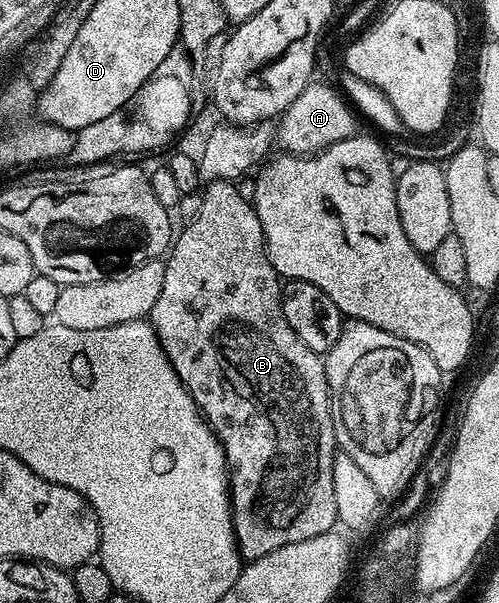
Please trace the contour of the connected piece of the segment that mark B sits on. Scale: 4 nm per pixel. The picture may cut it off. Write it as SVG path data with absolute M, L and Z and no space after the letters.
M218 180L208 183L203 190L199 212L192 220L186 221L184 224L186 225L185 231L183 231L182 234L180 231L180 233L174 237L171 243L171 253L164 259L165 271L163 272L163 292L159 292L159 300L155 300L155 308L150 312L148 321L151 323L153 331L156 332L157 339L161 341L161 347L167 356L167 360L171 364L171 368L175 368L179 380L185 385L187 392L195 400L195 404L199 409L201 409L201 414L205 417L205 421L209 423L209 426L213 429L213 433L216 434L218 440L221 441L222 448L225 449L225 462L229 465L229 497L233 507L233 531L237 537L237 549L240 550L242 559L252 560L255 558L262 558L263 556L267 556L267 552L275 552L275 548L283 548L283 544L295 544L299 540L311 540L311 536L319 536L323 532L334 529L334 527L338 525L335 508L335 483L331 480L331 472L333 465L335 464L335 456L339 453L339 447L337 445L337 437L335 436L335 428L333 427L331 404L329 403L329 385L327 384L325 359L322 355L311 352L311 348L307 348L307 344L303 344L303 340L299 340L299 336L295 336L295 331L291 328L291 324L287 324L287 316L283 316L283 308L281 307L283 282L275 272L275 268L271 264L271 260L265 251L265 233L261 227L261 221L257 215L257 210L254 208L250 199L241 195L236 184L229 180Z

